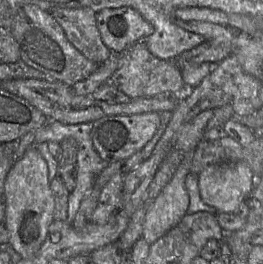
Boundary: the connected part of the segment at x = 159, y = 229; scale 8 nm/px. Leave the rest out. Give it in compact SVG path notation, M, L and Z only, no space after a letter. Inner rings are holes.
M188 154L178 166L170 182L147 207L143 238L151 245L175 227L187 214L189 195L185 180L190 173L193 154Z

